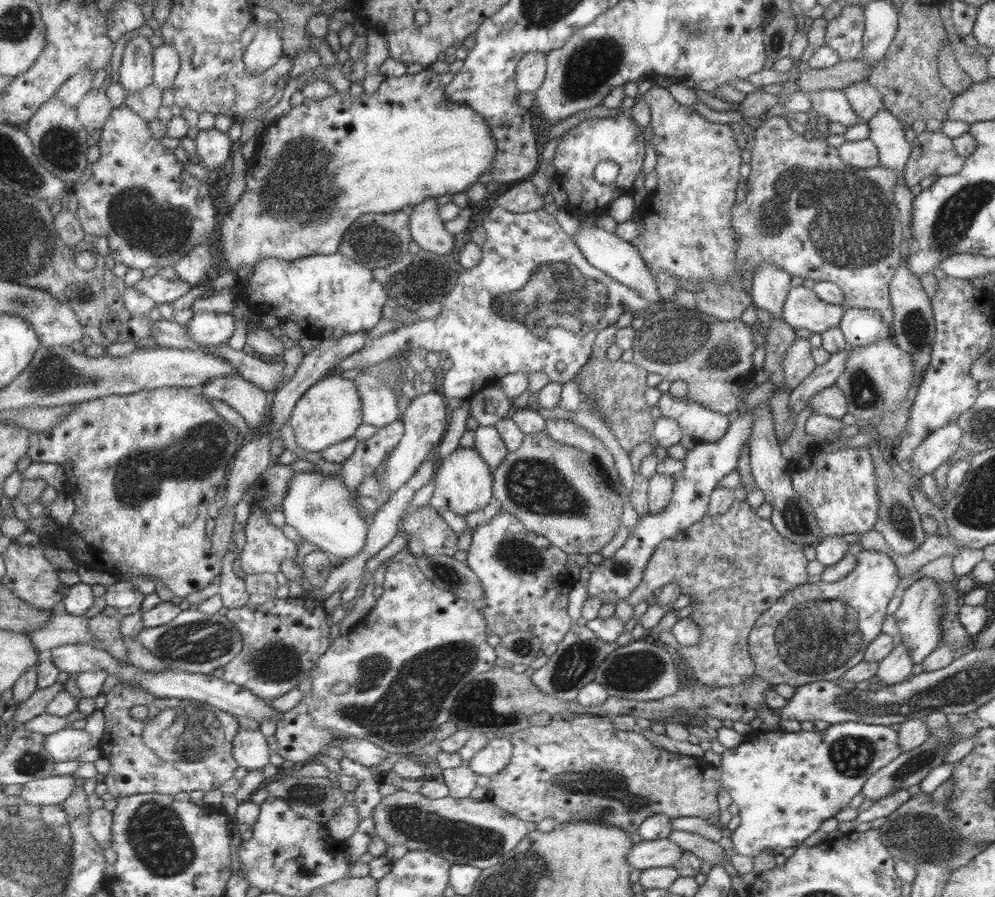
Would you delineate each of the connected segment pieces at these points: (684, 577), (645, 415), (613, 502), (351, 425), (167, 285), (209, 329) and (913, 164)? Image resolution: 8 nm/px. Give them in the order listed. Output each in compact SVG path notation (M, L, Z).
M735 499L729 510L722 511L717 517L704 514L695 524L675 533L671 538L663 539L655 546L647 566L643 568L643 577L623 600L623 609L646 602L655 588L675 583L680 588L680 594L693 597L690 604L695 605L687 617L700 628L699 642L689 647L679 645L675 655L681 655L685 659L698 683L711 688L735 686L754 674L754 662L749 656L746 641L754 622L780 596L807 582L807 563L807 558L803 555L803 545L793 544L783 538L769 519L761 519L755 515L746 500Z
M611 325L597 333L587 362L577 371L572 380L577 381L581 402L587 404L582 408L584 410L588 408L600 421L603 421L621 449L629 456L637 444L649 441L654 421L644 399L647 388L645 377L648 372L633 362L624 363L621 360L612 362L605 357L605 350L614 342L617 329L615 325Z
M544 430L533 432L533 434L525 434L519 448L515 452L506 452L506 456L499 462L499 466L492 472L492 499L498 501L501 505L501 510L507 511L509 514L515 516L517 520L521 521L523 528L529 532L534 532L536 535L544 536L553 546L559 548L563 553L569 557L575 555L590 555L599 553L601 548L607 544L615 536L617 527L620 525L620 518L622 515L621 497L614 492L610 485L609 478L605 472L602 471L596 464L593 464L592 458L586 454L585 451L579 451L567 444L552 440Z
M330 373L315 383L297 403L291 416L296 443L310 453L321 453L331 446L352 439L362 425L362 405L355 380Z
M155 275L150 279L141 278L136 284L131 287L138 288L142 293L153 298L158 304L171 303L179 300L181 296L191 292L192 284L178 279L165 279L159 275Z
M197 312L186 325L188 333L201 346L229 344L239 321L231 313Z
M922 131L910 145L910 155L905 161L902 177L907 188L913 188L924 176L947 176L959 172L964 157L959 156L952 147L952 139L947 138L942 131Z

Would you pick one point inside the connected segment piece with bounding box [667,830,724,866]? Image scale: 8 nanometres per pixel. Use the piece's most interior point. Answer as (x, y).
(705, 849)

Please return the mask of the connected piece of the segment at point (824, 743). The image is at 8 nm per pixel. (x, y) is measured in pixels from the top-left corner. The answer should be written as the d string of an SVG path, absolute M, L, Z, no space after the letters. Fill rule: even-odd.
M847 721L830 724L821 731L783 732L777 729L747 734L741 744L719 755L721 787L738 807L740 816L739 825L729 835L733 852L753 859L763 850L771 850L776 855L781 854L783 848L801 845L823 820L848 806L871 774L901 753L895 730L875 723Z

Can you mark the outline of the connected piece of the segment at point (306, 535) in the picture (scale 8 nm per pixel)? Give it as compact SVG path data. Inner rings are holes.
M317 472L296 473L295 478L291 481L289 493L287 493L287 497L283 502L283 510L286 514L287 522L297 530L300 537L318 546L321 551L344 561L349 561L351 558L359 556L359 552L362 551L366 544L369 520L364 520L360 515L359 508L361 507L356 503L353 492L347 488L347 484L343 484L343 480Z

